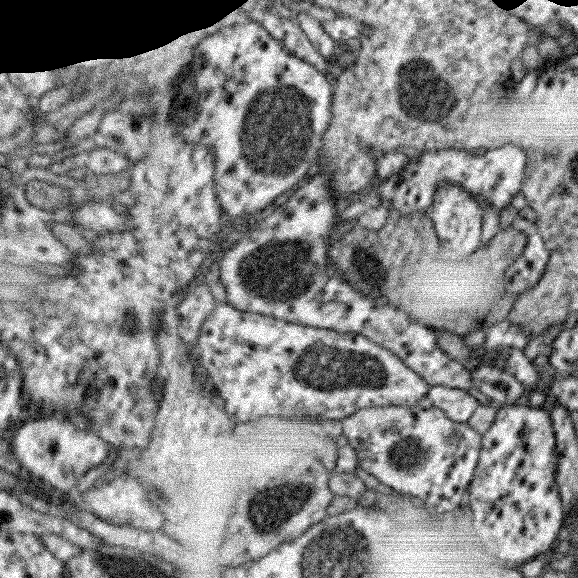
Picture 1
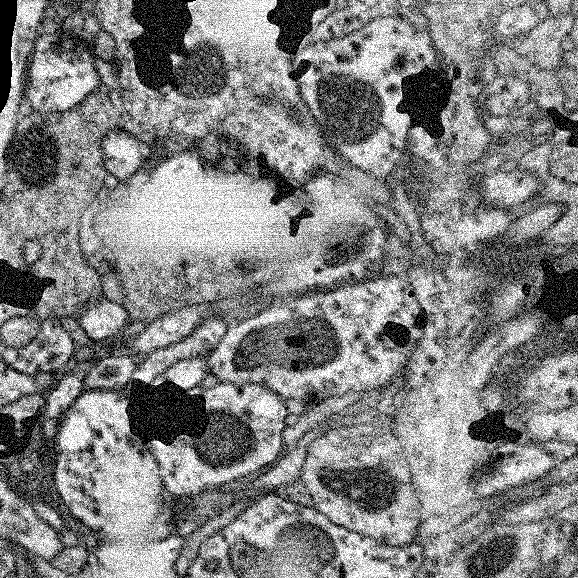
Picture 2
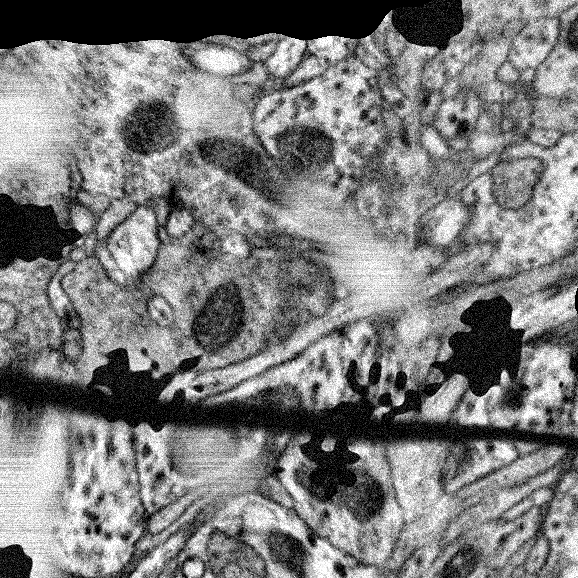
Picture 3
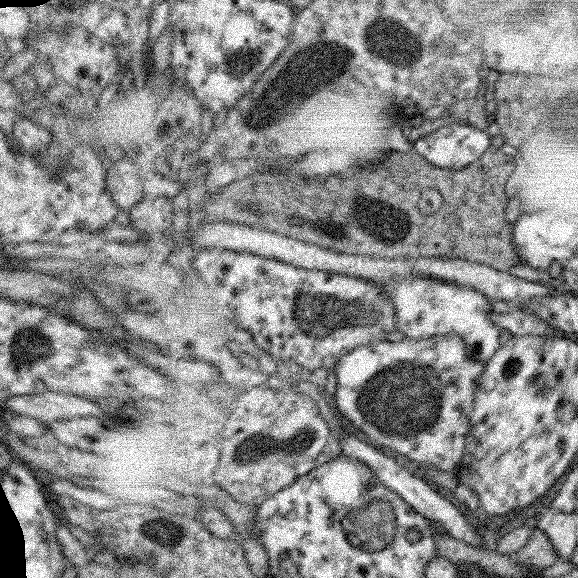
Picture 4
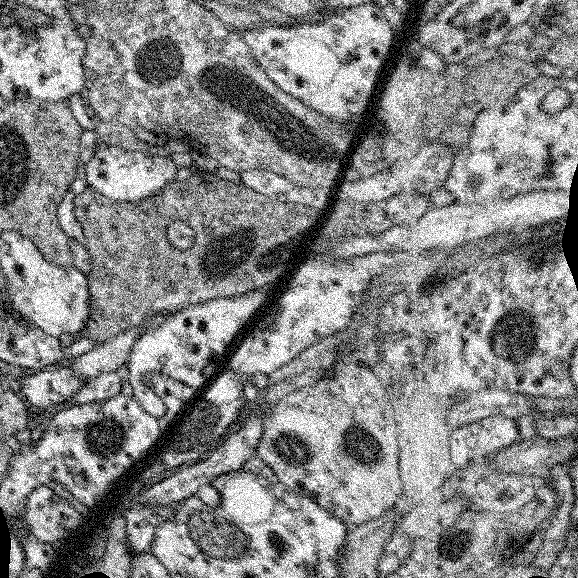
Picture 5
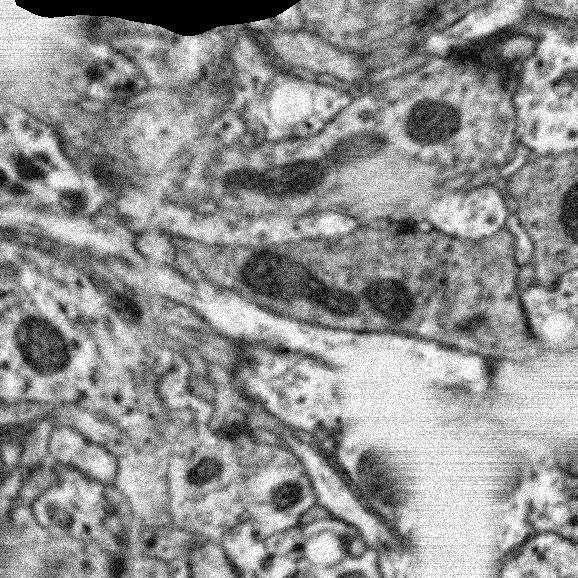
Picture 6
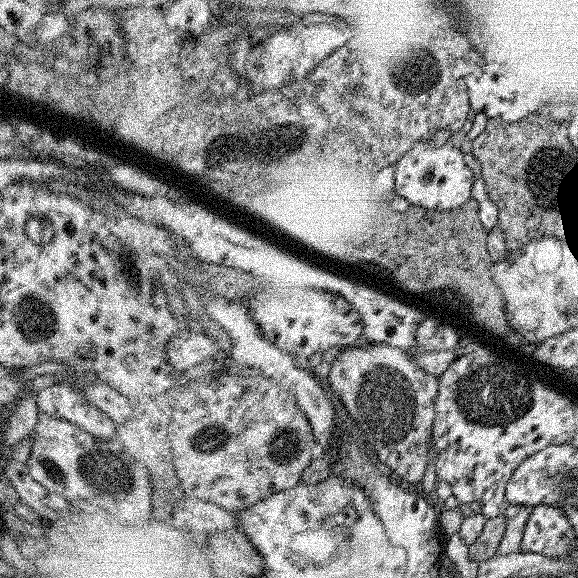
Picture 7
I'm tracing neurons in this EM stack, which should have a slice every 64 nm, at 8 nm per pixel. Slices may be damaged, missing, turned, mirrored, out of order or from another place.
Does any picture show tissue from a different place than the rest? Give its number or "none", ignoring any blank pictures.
none

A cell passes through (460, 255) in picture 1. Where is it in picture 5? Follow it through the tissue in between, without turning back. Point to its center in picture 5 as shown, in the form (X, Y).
(123, 176)

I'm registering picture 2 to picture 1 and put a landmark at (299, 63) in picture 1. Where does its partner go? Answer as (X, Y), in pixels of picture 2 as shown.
(328, 50)

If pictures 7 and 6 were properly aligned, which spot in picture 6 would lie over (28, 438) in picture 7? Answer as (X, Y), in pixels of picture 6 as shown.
(35, 479)

